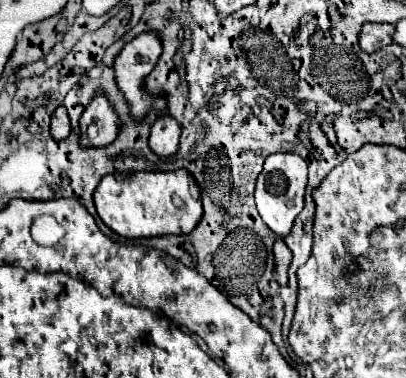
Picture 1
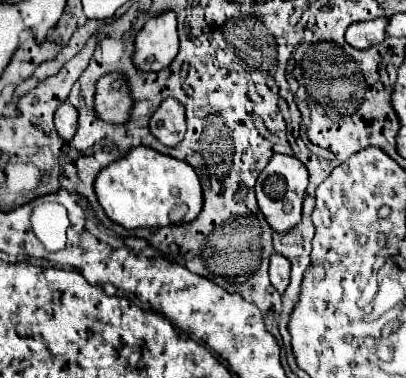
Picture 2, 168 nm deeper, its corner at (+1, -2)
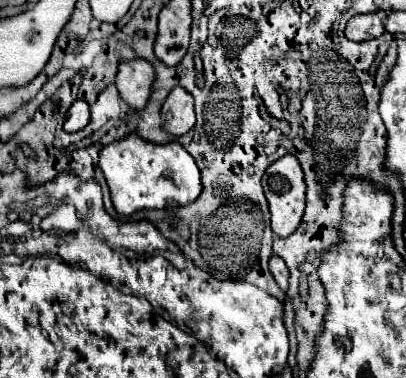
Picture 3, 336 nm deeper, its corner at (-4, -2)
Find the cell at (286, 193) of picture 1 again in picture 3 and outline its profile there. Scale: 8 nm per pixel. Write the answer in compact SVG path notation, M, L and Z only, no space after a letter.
M284 155L282 159L274 161L262 177L262 187L270 205L272 231L278 237L288 237L292 231L298 229L304 215L304 205L306 205L306 181L304 181L304 171L298 159L294 155Z

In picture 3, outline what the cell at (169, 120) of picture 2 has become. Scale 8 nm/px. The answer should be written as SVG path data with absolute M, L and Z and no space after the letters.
M174 87L162 105L160 117L162 117L162 129L172 137L188 133L196 121L192 95L182 87Z

